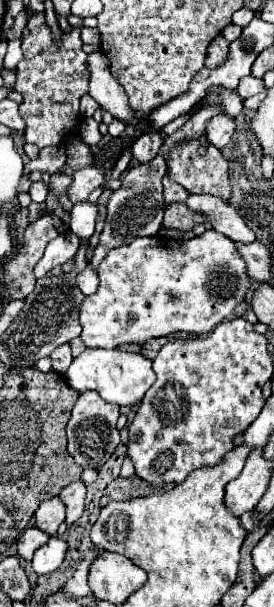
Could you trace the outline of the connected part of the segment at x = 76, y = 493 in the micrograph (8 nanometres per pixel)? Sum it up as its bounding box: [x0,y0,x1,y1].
[59,481,85,525]

